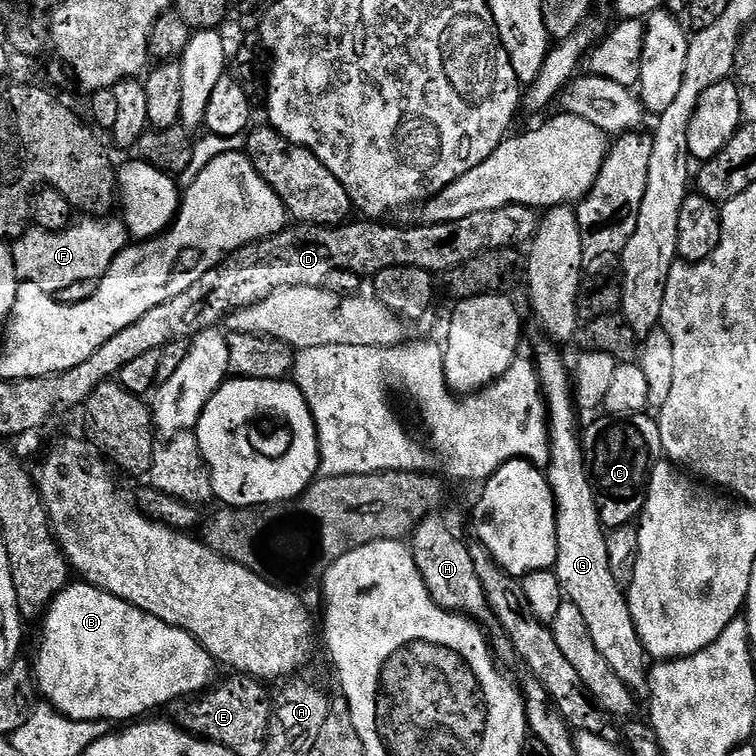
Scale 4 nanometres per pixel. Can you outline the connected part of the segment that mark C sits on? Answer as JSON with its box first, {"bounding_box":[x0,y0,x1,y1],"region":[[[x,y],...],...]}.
{"bounding_box":[582,414,660,530],"region":[[[648,414],[602,416],[583,429],[582,447],[600,521],[611,530],[632,524],[644,509],[654,463],[652,448],[660,448],[660,426]]]}

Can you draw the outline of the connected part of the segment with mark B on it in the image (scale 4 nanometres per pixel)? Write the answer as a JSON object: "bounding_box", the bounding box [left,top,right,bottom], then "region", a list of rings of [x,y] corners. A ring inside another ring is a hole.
{"bounding_box":[34,582,218,722],"region":[[[76,582],[69,583],[68,587],[59,592],[51,604],[49,604],[47,612],[45,612],[42,617],[44,633],[40,636],[40,649],[36,652],[36,660],[34,659],[34,675],[39,695],[43,697],[55,711],[59,712],[66,719],[72,720],[97,720],[107,722],[128,720],[124,722],[132,722],[137,718],[147,717],[149,714],[152,714],[147,714],[147,712],[152,712],[155,708],[162,707],[163,704],[165,707],[171,705],[172,701],[180,700],[184,696],[197,695],[205,691],[205,689],[213,683],[212,675],[218,671],[218,665],[216,661],[213,660],[212,655],[210,655],[189,632],[184,632],[181,628],[170,626],[166,622],[162,622],[158,618],[154,618],[150,614],[138,610],[130,602],[126,602],[114,594],[105,592],[103,588],[96,588],[93,584],[87,582],[79,583],[80,584],[76,584]]]}

